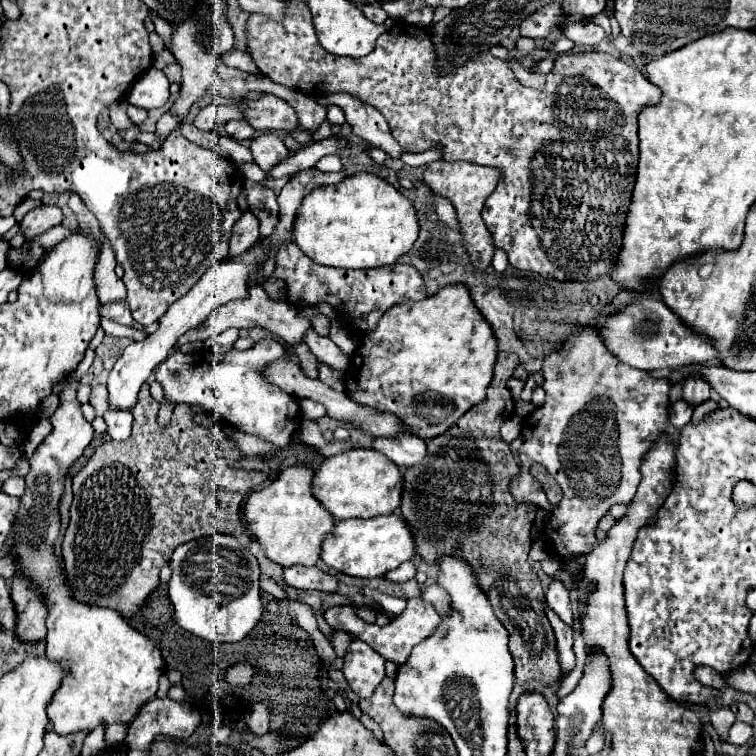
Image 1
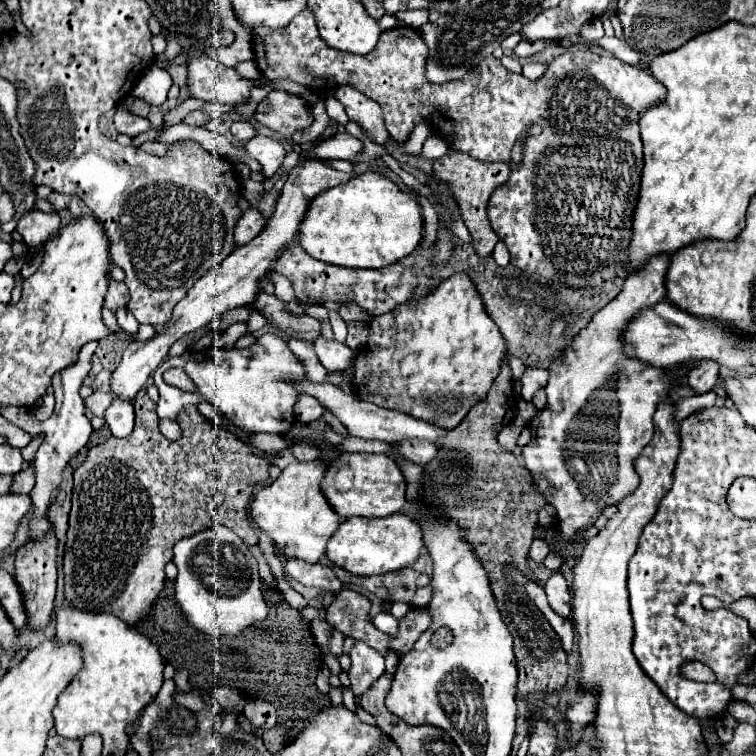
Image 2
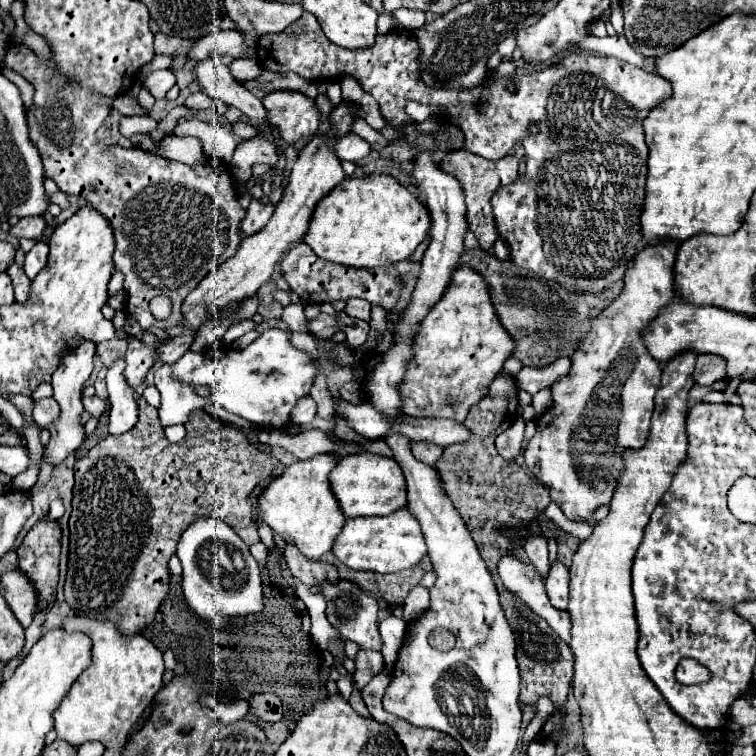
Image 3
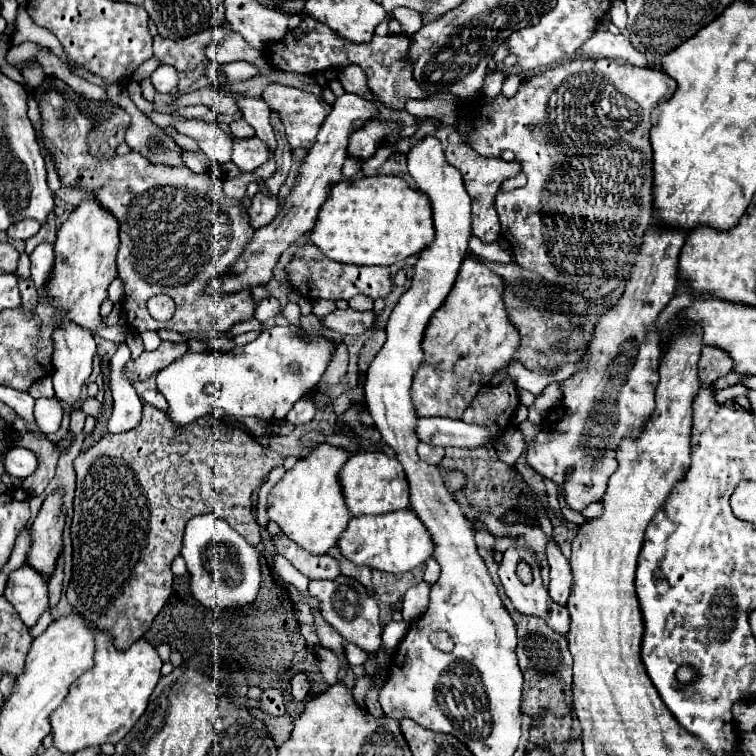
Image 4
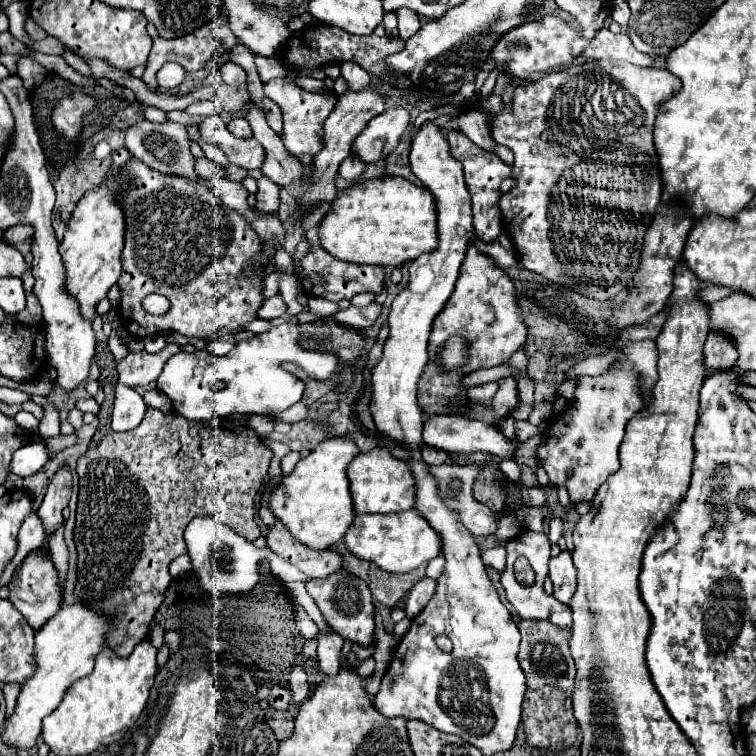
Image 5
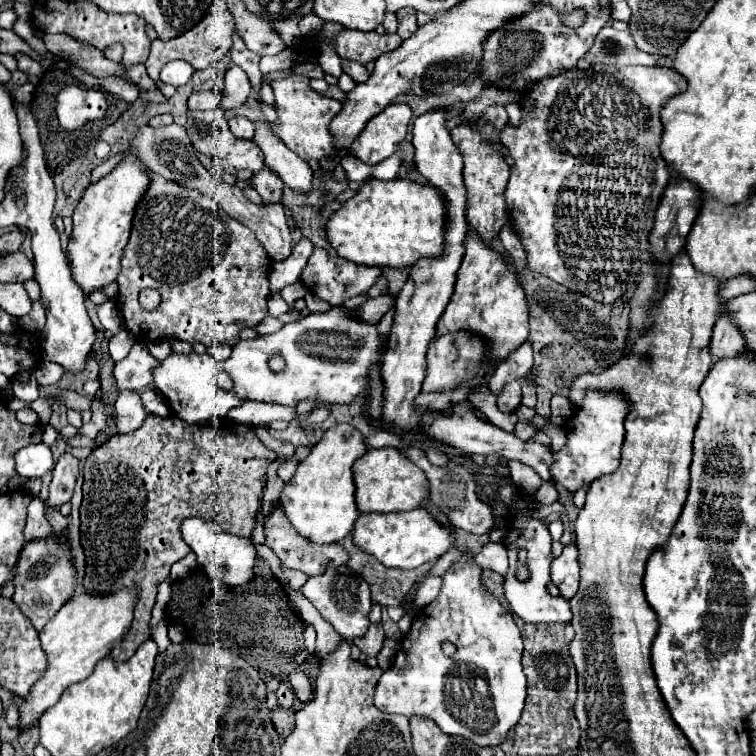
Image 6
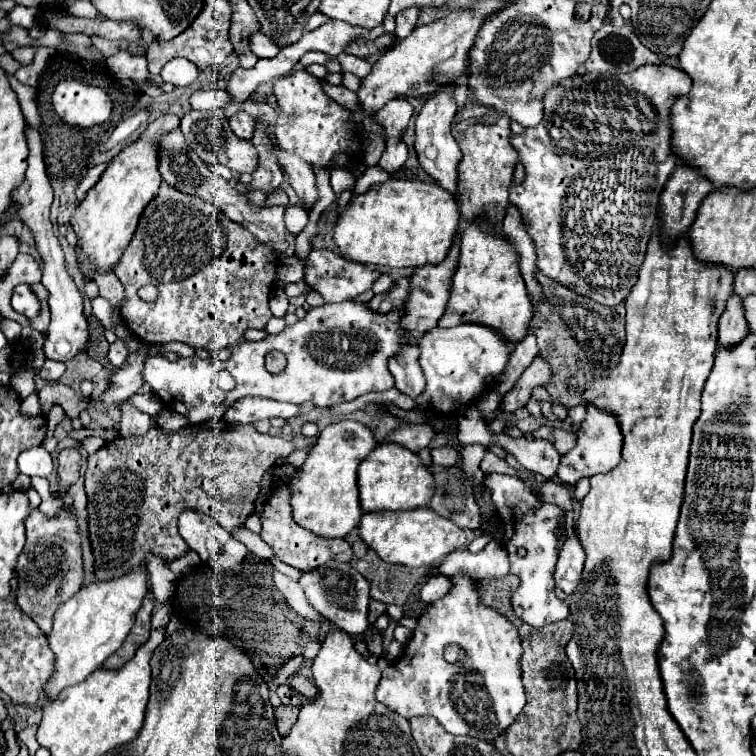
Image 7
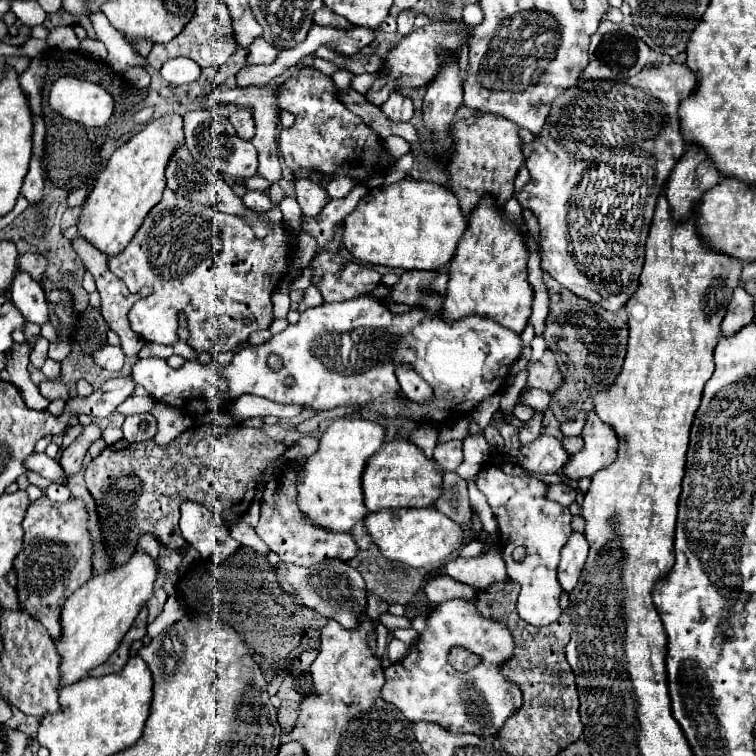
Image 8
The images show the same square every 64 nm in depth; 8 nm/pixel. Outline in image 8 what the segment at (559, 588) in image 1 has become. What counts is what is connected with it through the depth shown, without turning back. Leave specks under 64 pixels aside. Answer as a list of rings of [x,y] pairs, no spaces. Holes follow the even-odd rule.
[[[572,532],[568,544],[562,548],[562,558],[558,566],[558,582],[564,588],[564,592],[570,592],[576,586],[586,556],[588,556],[588,542],[584,540],[584,534]]]

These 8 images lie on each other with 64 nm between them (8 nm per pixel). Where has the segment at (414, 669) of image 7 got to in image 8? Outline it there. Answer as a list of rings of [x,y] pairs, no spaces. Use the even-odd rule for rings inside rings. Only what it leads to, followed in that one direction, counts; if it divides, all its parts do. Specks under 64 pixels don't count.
[[[450,600],[440,604],[428,618],[428,630],[410,648],[410,654],[386,668],[382,698],[394,704],[410,722],[428,720],[452,734],[496,736],[506,718],[522,706],[522,692],[498,672],[498,664],[512,656],[512,634],[506,626],[482,618],[474,602]],[[450,646],[462,646],[482,658],[472,672],[458,672],[448,664]]]

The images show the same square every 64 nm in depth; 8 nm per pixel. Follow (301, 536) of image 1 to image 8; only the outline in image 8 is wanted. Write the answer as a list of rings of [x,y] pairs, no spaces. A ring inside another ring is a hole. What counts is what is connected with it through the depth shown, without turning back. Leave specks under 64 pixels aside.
[[[340,418],[326,428],[320,438],[320,448],[306,460],[302,480],[298,482],[298,506],[312,524],[334,532],[348,532],[356,522],[368,516],[364,506],[362,474],[366,462],[380,450],[384,440],[386,428],[364,418]]]

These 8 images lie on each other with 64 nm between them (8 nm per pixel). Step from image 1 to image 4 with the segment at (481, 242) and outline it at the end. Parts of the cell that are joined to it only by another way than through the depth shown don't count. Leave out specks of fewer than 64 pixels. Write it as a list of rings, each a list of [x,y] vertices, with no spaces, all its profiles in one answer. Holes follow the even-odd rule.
[[[452,132],[448,138],[448,146],[446,146],[446,160],[456,166],[462,172],[466,190],[472,198],[472,232],[474,236],[478,236],[482,242],[496,242],[500,236],[500,220],[498,220],[498,212],[494,206],[496,200],[496,192],[500,190],[500,184],[506,178],[514,178],[520,172],[518,162],[504,162],[502,158],[494,158],[494,156],[480,156],[476,154],[476,150],[462,140],[462,136],[458,132]]]

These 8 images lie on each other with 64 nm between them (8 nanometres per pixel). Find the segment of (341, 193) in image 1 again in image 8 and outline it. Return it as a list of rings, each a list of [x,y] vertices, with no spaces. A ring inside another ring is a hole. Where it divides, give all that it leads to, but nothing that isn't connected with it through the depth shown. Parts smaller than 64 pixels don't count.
[[[400,180],[390,186],[372,188],[356,210],[344,220],[344,246],[364,264],[384,264],[404,270],[442,270],[456,254],[460,236],[468,222],[452,190],[420,180]]]

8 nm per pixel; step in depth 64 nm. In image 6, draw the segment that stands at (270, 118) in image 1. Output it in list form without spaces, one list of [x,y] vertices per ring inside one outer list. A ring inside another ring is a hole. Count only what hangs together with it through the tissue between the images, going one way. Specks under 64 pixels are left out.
[[[292,74],[286,78],[274,78],[270,82],[276,96],[276,112],[278,122],[272,126],[272,132],[302,160],[324,160],[326,156],[336,156],[336,140],[328,128],[328,124],[336,118],[342,104],[338,100],[326,98],[310,88],[310,78],[302,74]]]

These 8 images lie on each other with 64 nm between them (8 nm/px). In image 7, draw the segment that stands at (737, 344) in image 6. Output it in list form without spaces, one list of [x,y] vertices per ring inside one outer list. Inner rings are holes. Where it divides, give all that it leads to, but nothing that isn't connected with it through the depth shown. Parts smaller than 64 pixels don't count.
[[[732,296],[726,304],[724,314],[720,316],[718,324],[718,342],[720,346],[734,346],[738,344],[746,334],[746,320],[744,320],[744,306],[740,304],[740,296]]]

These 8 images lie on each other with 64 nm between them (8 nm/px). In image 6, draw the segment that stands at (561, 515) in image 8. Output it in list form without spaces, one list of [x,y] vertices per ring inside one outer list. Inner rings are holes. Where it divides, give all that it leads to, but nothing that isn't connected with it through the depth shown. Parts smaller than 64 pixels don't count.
[[[498,478],[498,490],[496,496],[500,502],[506,502],[506,506],[512,510],[512,522],[510,522],[510,532],[504,538],[504,544],[508,548],[508,558],[510,558],[510,570],[504,576],[504,588],[506,588],[506,600],[512,608],[512,612],[522,618],[524,622],[532,622],[532,624],[554,624],[554,622],[570,622],[572,620],[572,612],[570,612],[570,604],[564,598],[554,598],[548,592],[548,584],[550,584],[550,564],[554,560],[552,556],[552,538],[550,538],[550,530],[548,530],[548,522],[544,518],[536,518],[536,516],[526,516],[530,514],[532,506],[530,502],[526,504],[526,498],[518,492],[518,488],[514,486],[512,480],[506,478]],[[524,548],[528,550],[528,558],[526,558],[526,566],[528,566],[528,580],[520,582],[516,580],[516,570],[518,570],[518,550]]]

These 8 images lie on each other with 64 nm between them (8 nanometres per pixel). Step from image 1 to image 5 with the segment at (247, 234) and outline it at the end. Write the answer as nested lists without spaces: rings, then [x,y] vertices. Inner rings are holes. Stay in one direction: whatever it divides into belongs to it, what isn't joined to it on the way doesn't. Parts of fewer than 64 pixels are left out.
[[[262,176],[258,180],[258,192],[256,192],[256,210],[264,214],[272,214],[278,210],[280,204],[280,186]]]

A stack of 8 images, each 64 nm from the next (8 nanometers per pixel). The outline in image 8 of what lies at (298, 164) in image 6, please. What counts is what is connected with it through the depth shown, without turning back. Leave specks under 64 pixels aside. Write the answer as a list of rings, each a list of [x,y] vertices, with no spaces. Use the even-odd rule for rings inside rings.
[[[298,170],[296,172],[296,200],[302,208],[302,214],[304,216],[312,216],[316,218],[322,210],[324,210],[324,204],[328,202],[328,196],[326,196],[326,190],[322,186],[316,186],[308,180],[310,172],[308,170]]]

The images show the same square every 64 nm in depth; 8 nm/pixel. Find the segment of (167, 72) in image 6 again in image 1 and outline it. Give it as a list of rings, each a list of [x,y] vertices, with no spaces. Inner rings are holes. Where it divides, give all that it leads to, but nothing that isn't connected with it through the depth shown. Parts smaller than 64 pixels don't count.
[[[156,66],[148,68],[148,72],[144,72],[144,76],[140,76],[140,80],[136,80],[136,84],[130,88],[128,92],[128,102],[140,108],[160,108],[168,102],[170,98],[170,80],[166,78],[166,74],[162,70],[158,70]]]

